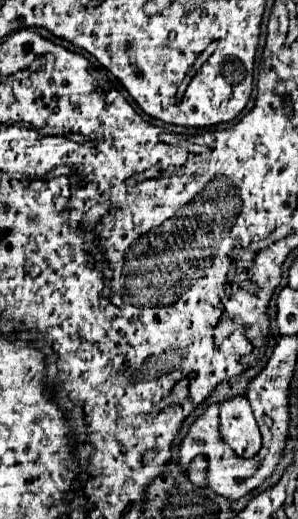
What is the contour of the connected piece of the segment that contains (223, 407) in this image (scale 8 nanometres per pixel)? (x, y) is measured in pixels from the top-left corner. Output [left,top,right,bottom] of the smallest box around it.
[220,396,262,458]

